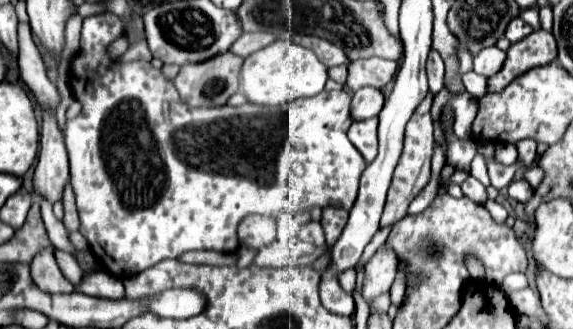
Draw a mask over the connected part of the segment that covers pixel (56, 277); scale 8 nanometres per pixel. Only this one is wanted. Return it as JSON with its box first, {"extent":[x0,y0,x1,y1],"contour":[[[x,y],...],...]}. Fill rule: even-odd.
{"extent":[31,249,75,293],"contour":[[[51,249],[41,251],[31,263],[31,277],[35,285],[45,293],[73,293],[75,285],[63,277],[55,263]]]}

